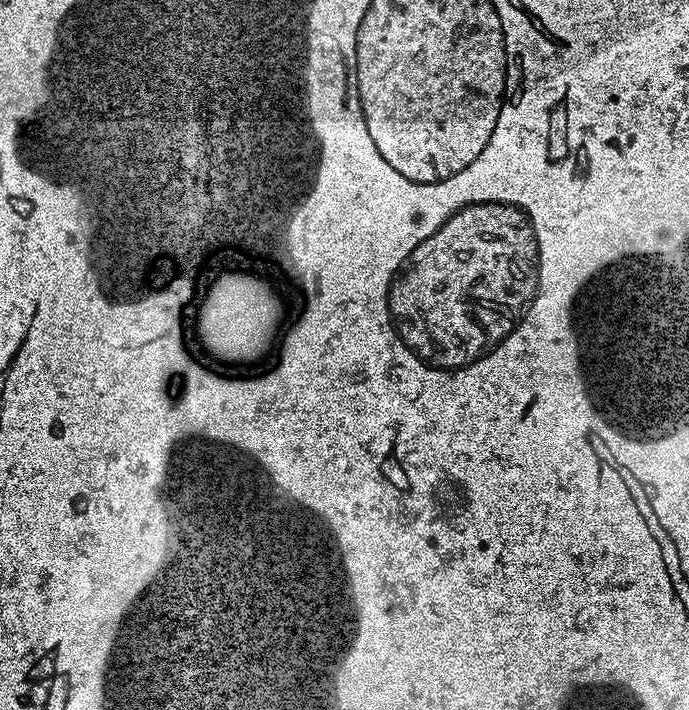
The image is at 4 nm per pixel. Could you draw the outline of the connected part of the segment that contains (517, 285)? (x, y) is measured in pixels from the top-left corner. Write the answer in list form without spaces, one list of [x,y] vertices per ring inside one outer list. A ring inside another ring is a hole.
[[[468,200],[468,204],[456,204],[448,216],[440,219],[440,224],[427,232],[400,259],[400,264],[392,268],[392,276],[388,276],[388,285],[384,287],[384,312],[388,315],[388,328],[392,328],[392,336],[400,340],[400,348],[420,364],[420,368],[428,368],[428,372],[440,372],[440,376],[460,376],[460,372],[468,372],[468,368],[476,368],[476,364],[484,364],[488,356],[496,356],[520,327],[528,316],[532,316],[532,308],[536,308],[536,300],[540,300],[540,288],[544,288],[544,248],[540,248],[540,232],[536,232],[536,219],[532,212],[524,208],[524,204],[516,204],[516,200]]]

